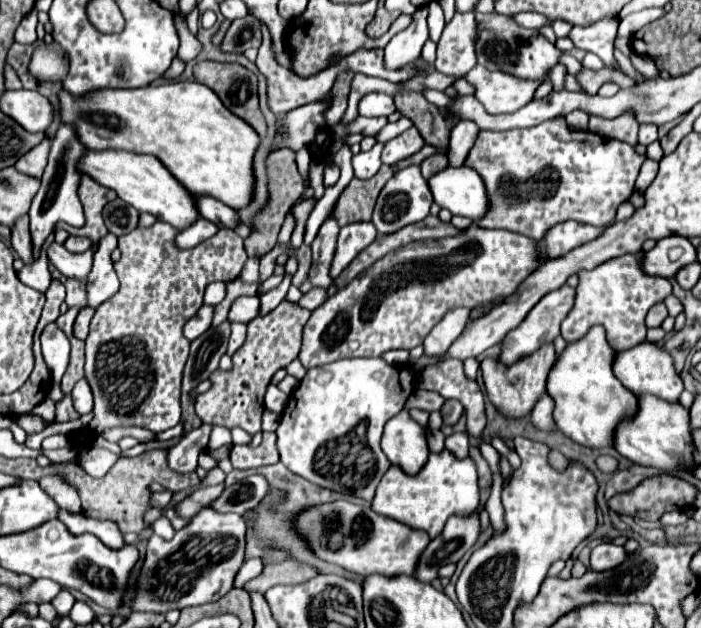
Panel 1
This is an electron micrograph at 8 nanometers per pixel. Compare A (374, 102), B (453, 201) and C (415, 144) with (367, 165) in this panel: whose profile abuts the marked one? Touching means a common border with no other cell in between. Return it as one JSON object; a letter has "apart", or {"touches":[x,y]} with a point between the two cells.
{"A":"apart","B":"apart","C":{"touches":[381,154]}}

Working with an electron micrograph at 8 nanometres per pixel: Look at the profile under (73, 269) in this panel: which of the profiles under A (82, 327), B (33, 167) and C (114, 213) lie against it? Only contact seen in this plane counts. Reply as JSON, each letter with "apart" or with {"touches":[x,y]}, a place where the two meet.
{"A":"apart","B":"apart","C":"apart"}

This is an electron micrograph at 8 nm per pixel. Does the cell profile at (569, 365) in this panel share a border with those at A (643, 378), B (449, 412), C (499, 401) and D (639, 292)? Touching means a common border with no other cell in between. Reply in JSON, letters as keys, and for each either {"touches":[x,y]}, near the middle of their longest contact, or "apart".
{"A":{"touches":[618,378]},"B":"apart","C":{"touches":[548,374]},"D":{"touches":[605,336]}}

